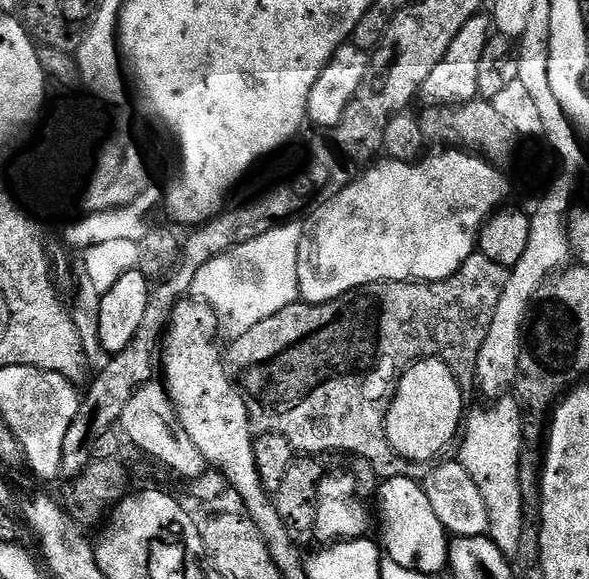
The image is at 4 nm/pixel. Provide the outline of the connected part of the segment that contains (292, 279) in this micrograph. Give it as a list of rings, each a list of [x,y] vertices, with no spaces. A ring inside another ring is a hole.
[[[279,224],[269,230],[263,230],[259,238],[242,242],[225,254],[209,258],[200,268],[200,272],[196,272],[193,293],[214,311],[223,335],[226,333],[230,334],[231,339],[239,338],[241,334],[248,332],[248,328],[256,328],[260,320],[268,320],[268,316],[299,301],[298,240],[300,234],[292,227],[293,225],[290,224]]]

